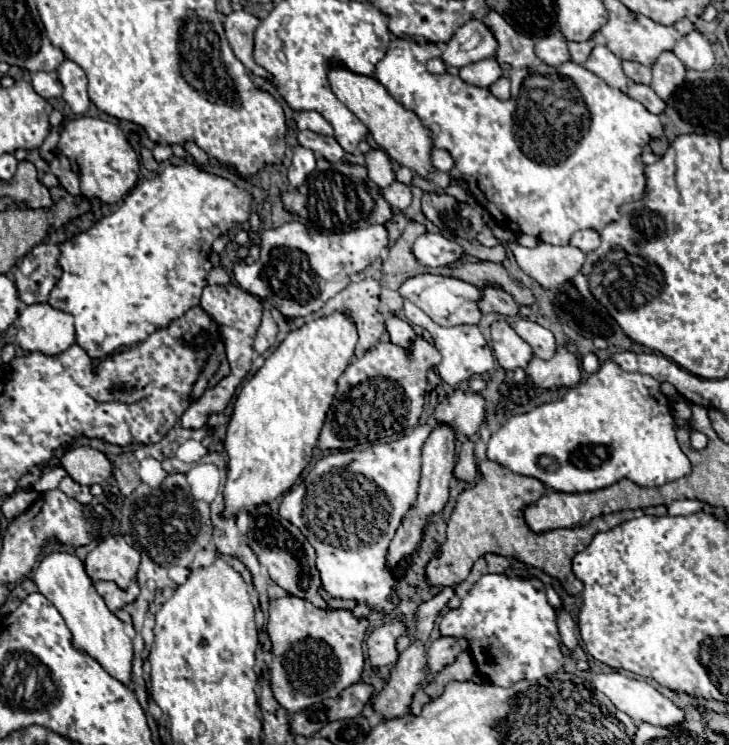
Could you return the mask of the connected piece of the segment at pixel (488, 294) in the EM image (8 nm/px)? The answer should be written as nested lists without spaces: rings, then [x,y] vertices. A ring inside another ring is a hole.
[[[481,288],[481,300],[479,300],[479,310],[485,314],[485,312],[495,312],[495,314],[501,314],[501,316],[507,316],[507,318],[513,318],[517,312],[519,312],[519,304],[517,304],[517,310],[515,310],[515,300],[499,290],[499,288]]]

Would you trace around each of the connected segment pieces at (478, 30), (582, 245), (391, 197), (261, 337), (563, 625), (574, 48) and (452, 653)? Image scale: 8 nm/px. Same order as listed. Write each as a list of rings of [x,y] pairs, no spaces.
[[[469,20],[455,30],[449,42],[443,46],[441,60],[447,66],[463,68],[471,62],[495,56],[497,40],[487,24],[481,20]]]
[[[587,228],[587,230],[579,230],[579,232],[575,232],[575,234],[571,236],[571,242],[569,242],[569,244],[571,244],[571,246],[577,246],[579,250],[583,250],[583,252],[587,254],[587,252],[595,250],[595,248],[599,246],[599,242],[601,242],[599,232]]]
[[[393,180],[391,186],[379,188],[379,194],[393,206],[405,210],[411,204],[411,188],[399,180]]]
[[[265,308],[261,326],[257,328],[257,334],[255,334],[255,340],[253,340],[255,352],[263,354],[267,348],[271,348],[275,344],[275,338],[277,338],[277,326],[275,326],[275,320],[271,318],[271,312]]]
[[[557,608],[557,622],[559,622],[559,634],[563,644],[573,650],[577,646],[577,624],[571,618],[571,614],[565,608]]]
[[[589,38],[589,40],[585,40],[585,42],[569,42],[571,60],[573,60],[573,62],[577,62],[577,64],[583,64],[583,62],[589,58],[589,54],[591,54],[593,46],[595,46],[595,42],[593,42],[591,38]]]
[[[439,638],[427,650],[427,672],[437,674],[443,666],[451,664],[459,652],[467,650],[467,642],[463,638]]]

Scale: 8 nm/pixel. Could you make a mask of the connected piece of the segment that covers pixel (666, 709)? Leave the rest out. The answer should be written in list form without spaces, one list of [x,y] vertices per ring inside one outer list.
[[[593,672],[591,682],[599,692],[603,692],[619,710],[629,714],[635,722],[649,722],[653,726],[671,728],[671,726],[679,726],[687,720],[685,710],[677,708],[669,698],[665,698],[659,690],[655,690],[645,680],[635,680],[635,678],[629,678],[619,672]]]

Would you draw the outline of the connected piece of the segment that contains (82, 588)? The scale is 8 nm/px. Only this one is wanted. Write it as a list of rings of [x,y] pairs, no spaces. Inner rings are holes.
[[[51,552],[35,568],[33,582],[63,616],[67,628],[73,634],[75,648],[91,654],[113,678],[129,684],[133,660],[131,638],[125,634],[123,622],[105,606],[103,598],[97,594],[93,580],[85,572],[85,564],[71,552]]]

